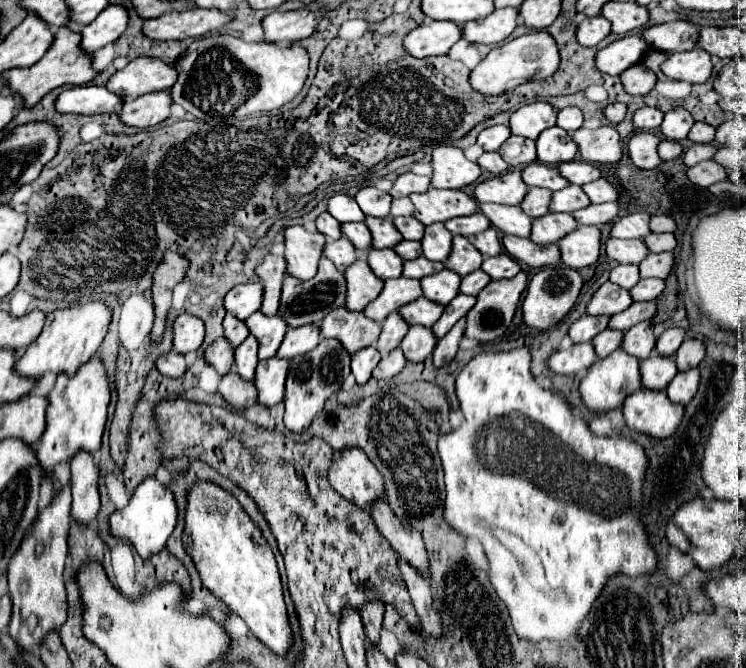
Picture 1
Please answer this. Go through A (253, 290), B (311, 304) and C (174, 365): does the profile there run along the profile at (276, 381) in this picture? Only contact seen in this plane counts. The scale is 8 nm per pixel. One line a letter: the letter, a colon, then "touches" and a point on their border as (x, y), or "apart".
A: apart
B: apart
C: apart

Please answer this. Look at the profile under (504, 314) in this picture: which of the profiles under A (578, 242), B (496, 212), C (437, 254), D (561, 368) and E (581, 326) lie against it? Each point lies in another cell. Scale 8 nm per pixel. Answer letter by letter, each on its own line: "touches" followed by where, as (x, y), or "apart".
A: apart
B: apart
C: apart
D: apart
E: apart

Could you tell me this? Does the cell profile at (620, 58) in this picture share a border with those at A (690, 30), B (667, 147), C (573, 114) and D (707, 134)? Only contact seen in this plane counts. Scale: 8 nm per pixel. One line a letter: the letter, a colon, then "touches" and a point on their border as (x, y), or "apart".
A: touches (644, 40)
B: apart
C: apart
D: apart

